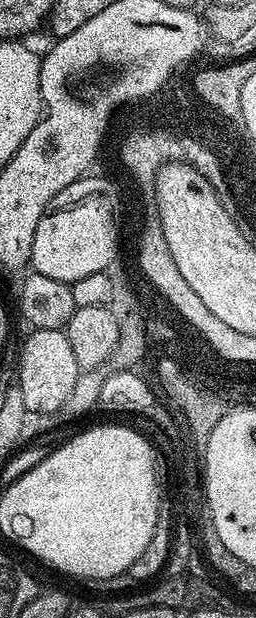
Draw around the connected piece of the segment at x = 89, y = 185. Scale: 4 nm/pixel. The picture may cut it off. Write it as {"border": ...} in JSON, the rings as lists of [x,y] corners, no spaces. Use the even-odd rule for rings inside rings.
{"border":[[[91,175],[65,186],[65,190],[49,202],[41,222],[37,222],[29,264],[34,271],[45,274],[45,278],[57,278],[57,282],[71,285],[77,278],[106,272],[112,267],[115,247],[119,244],[119,232],[115,229],[119,196],[109,181]]]}

